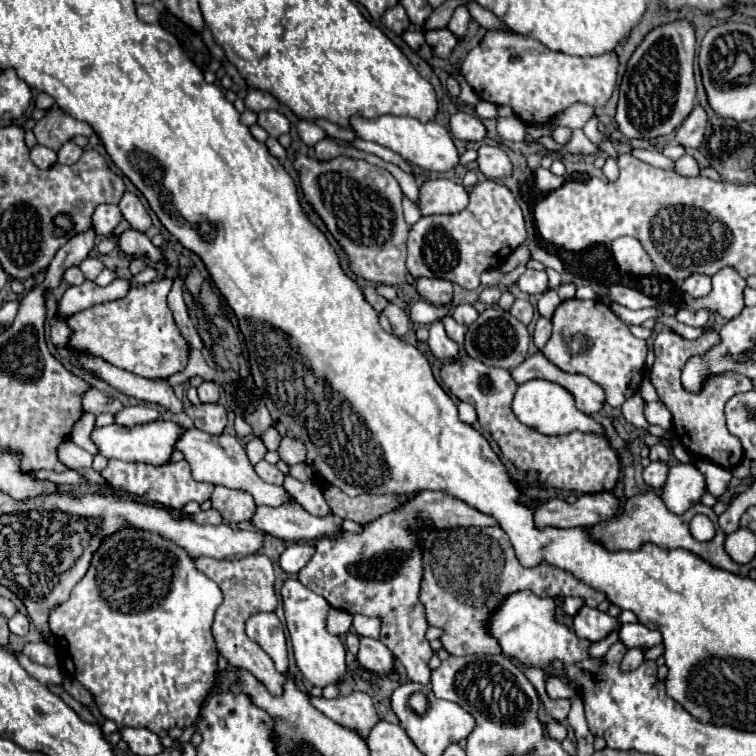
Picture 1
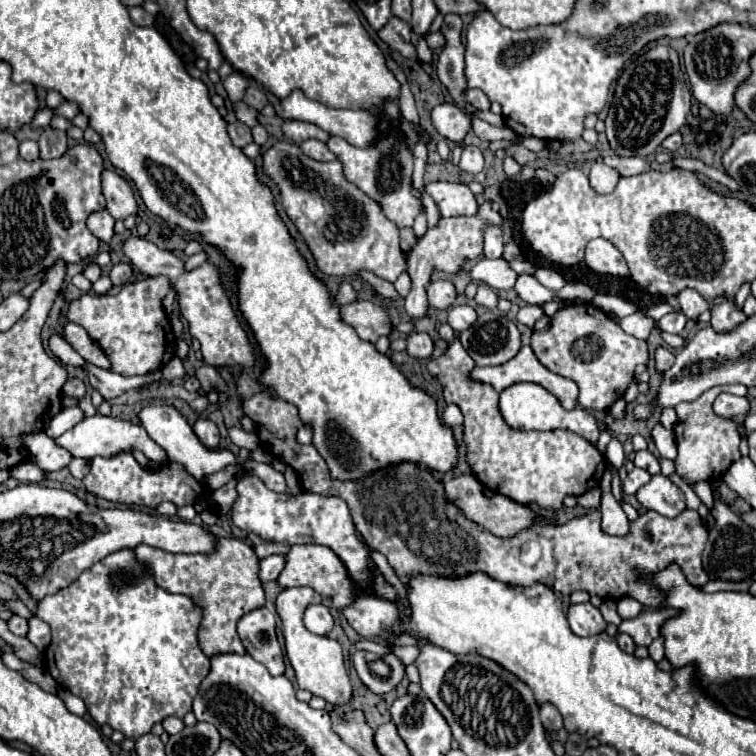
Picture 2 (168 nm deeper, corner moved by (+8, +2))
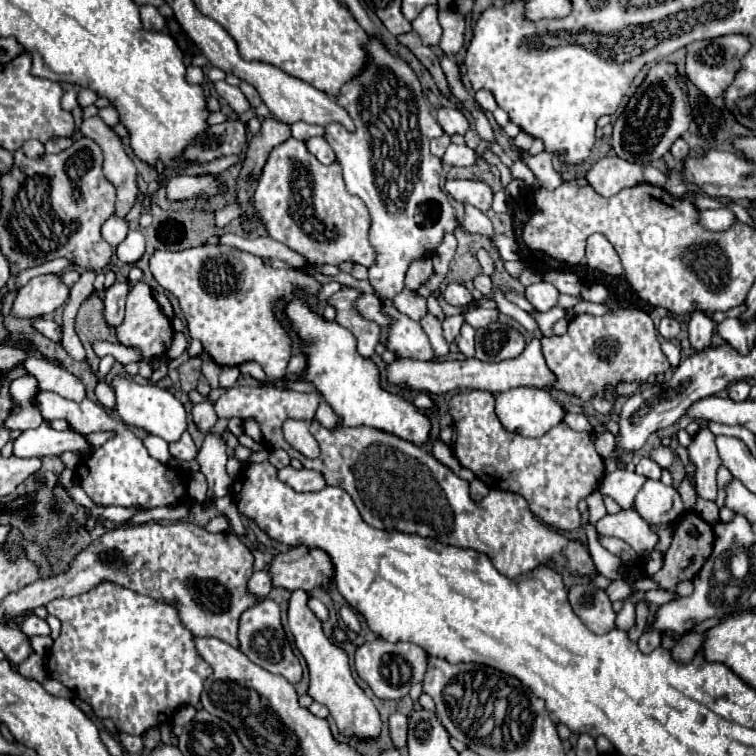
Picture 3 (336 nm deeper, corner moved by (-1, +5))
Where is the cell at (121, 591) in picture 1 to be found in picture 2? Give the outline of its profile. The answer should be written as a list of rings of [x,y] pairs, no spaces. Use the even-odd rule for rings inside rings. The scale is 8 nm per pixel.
[[[133,548],[117,550],[91,568],[87,568],[73,584],[39,602],[37,618],[51,626],[53,640],[45,652],[47,672],[75,696],[85,700],[87,712],[101,726],[109,724],[135,740],[147,734],[153,724],[167,716],[183,720],[191,712],[197,688],[209,674],[209,658],[203,654],[197,630],[203,608],[185,594],[171,594],[157,586],[149,566],[135,556]]]

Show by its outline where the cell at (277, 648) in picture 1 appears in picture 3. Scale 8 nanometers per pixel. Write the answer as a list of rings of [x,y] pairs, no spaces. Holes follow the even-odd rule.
[[[262,599],[254,607],[246,609],[240,615],[240,621],[238,621],[238,643],[240,643],[238,649],[252,663],[256,663],[258,667],[262,667],[262,669],[266,669],[270,673],[286,677],[292,685],[296,685],[302,679],[300,661],[294,657],[292,647],[286,641],[286,635],[284,635],[284,629],[282,629],[282,621],[280,621],[280,607],[278,607],[276,601]]]

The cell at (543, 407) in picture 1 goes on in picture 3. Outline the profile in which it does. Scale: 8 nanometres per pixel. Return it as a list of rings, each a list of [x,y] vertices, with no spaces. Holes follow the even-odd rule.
[[[514,387],[496,395],[496,415],[504,429],[522,437],[540,437],[564,419],[564,409],[554,401],[554,397],[546,389]]]

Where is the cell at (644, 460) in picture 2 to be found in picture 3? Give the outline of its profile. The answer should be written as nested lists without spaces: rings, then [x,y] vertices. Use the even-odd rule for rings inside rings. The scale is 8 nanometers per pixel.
[[[644,457],[644,459],[640,459],[640,463],[636,465],[636,473],[638,473],[638,475],[644,475],[646,479],[660,479],[662,469],[660,469],[654,461],[650,461],[648,457]]]

